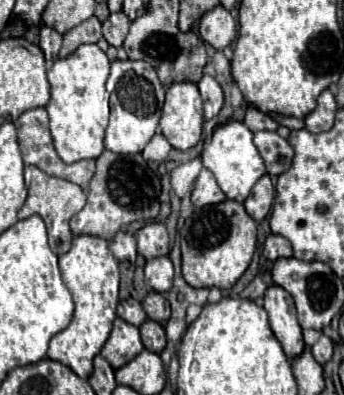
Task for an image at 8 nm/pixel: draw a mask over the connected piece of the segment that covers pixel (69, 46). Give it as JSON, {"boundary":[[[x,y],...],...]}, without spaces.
{"boundary":[[[90,16],[88,20],[84,20],[82,24],[78,24],[76,28],[68,30],[64,34],[64,44],[60,48],[60,58],[70,56],[78,46],[82,44],[94,44],[102,38],[102,22],[96,16]]]}

